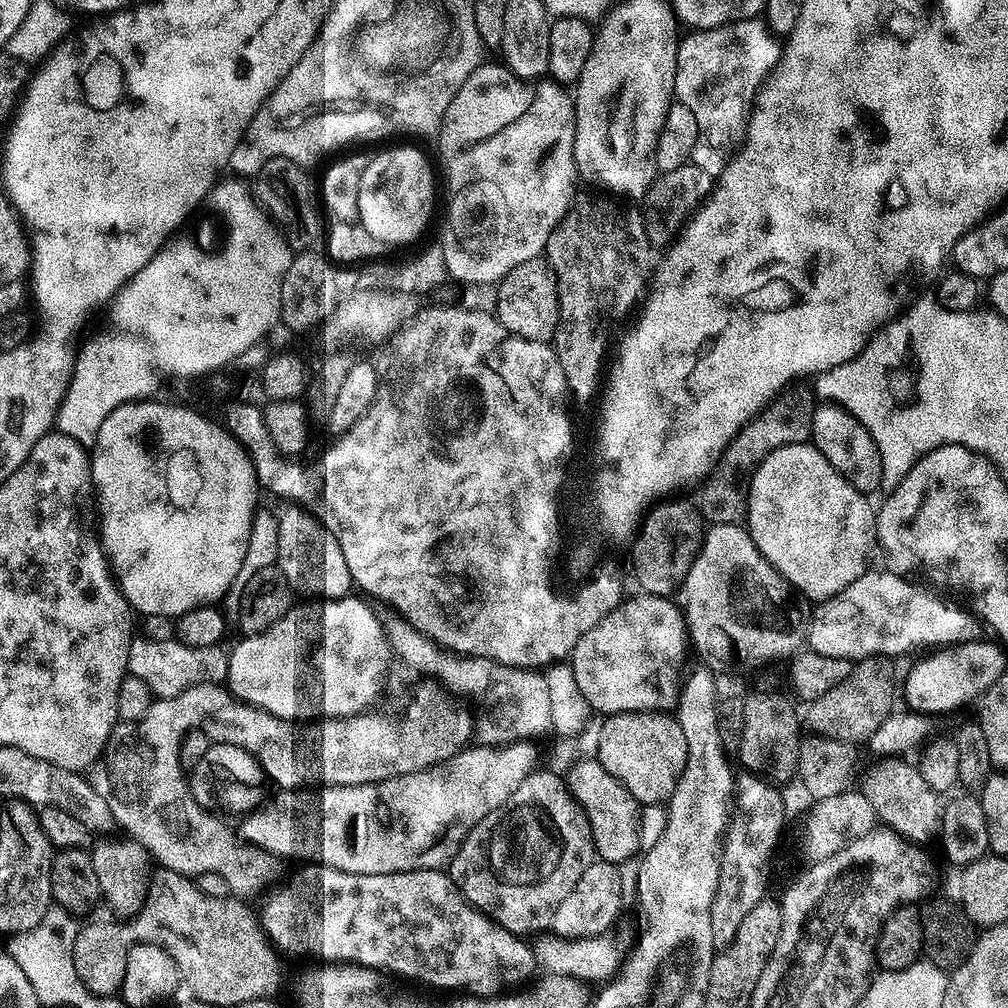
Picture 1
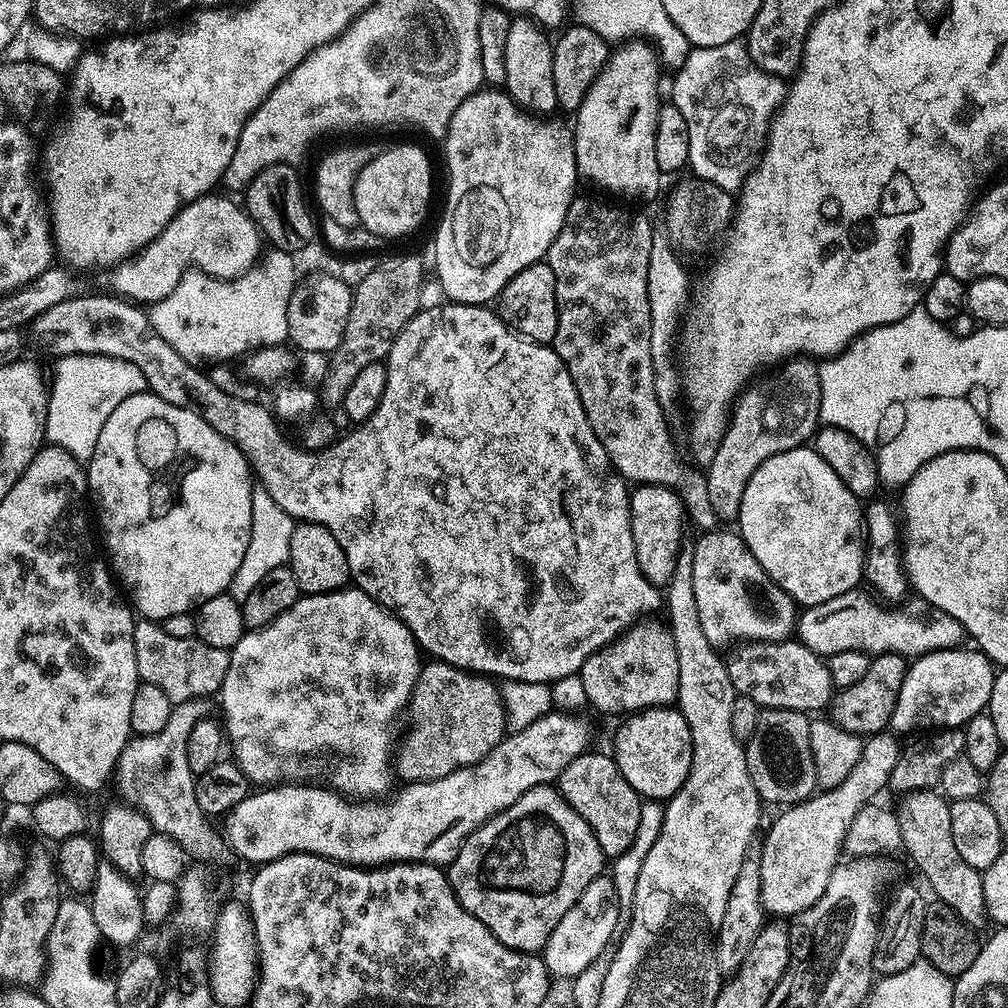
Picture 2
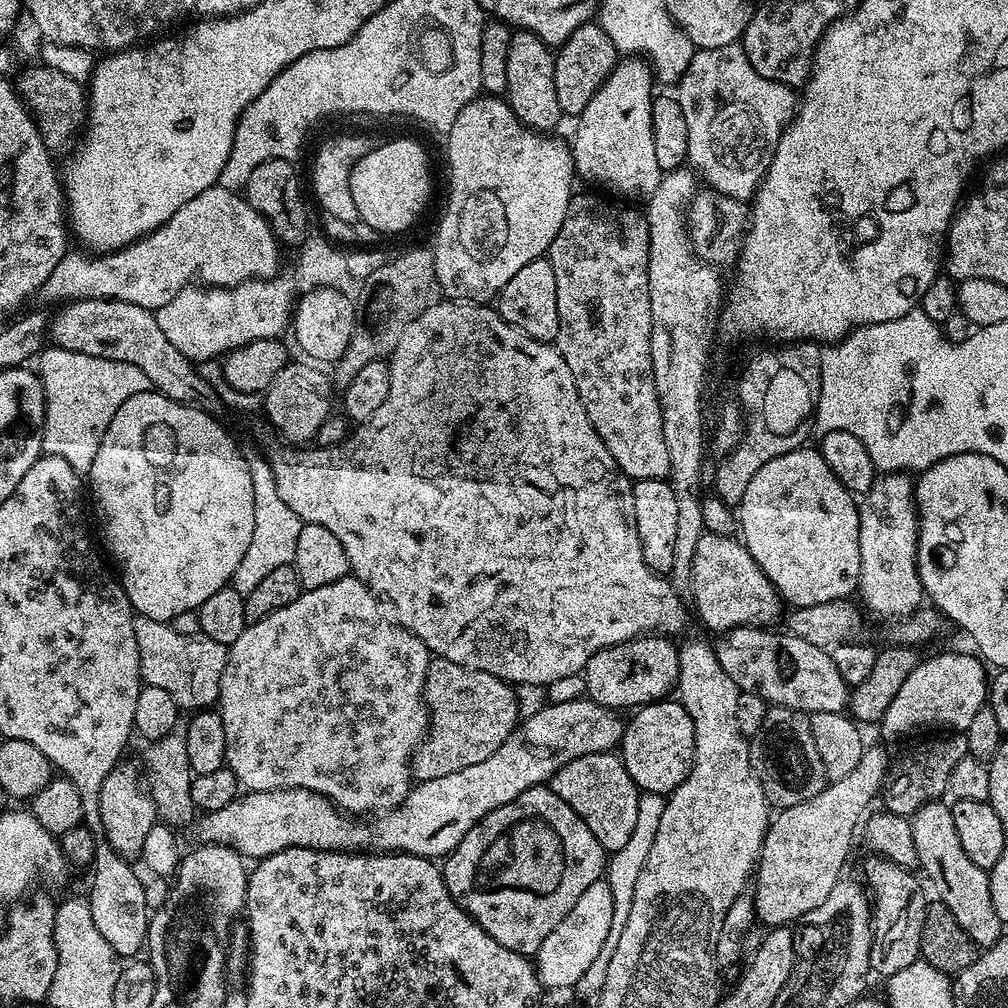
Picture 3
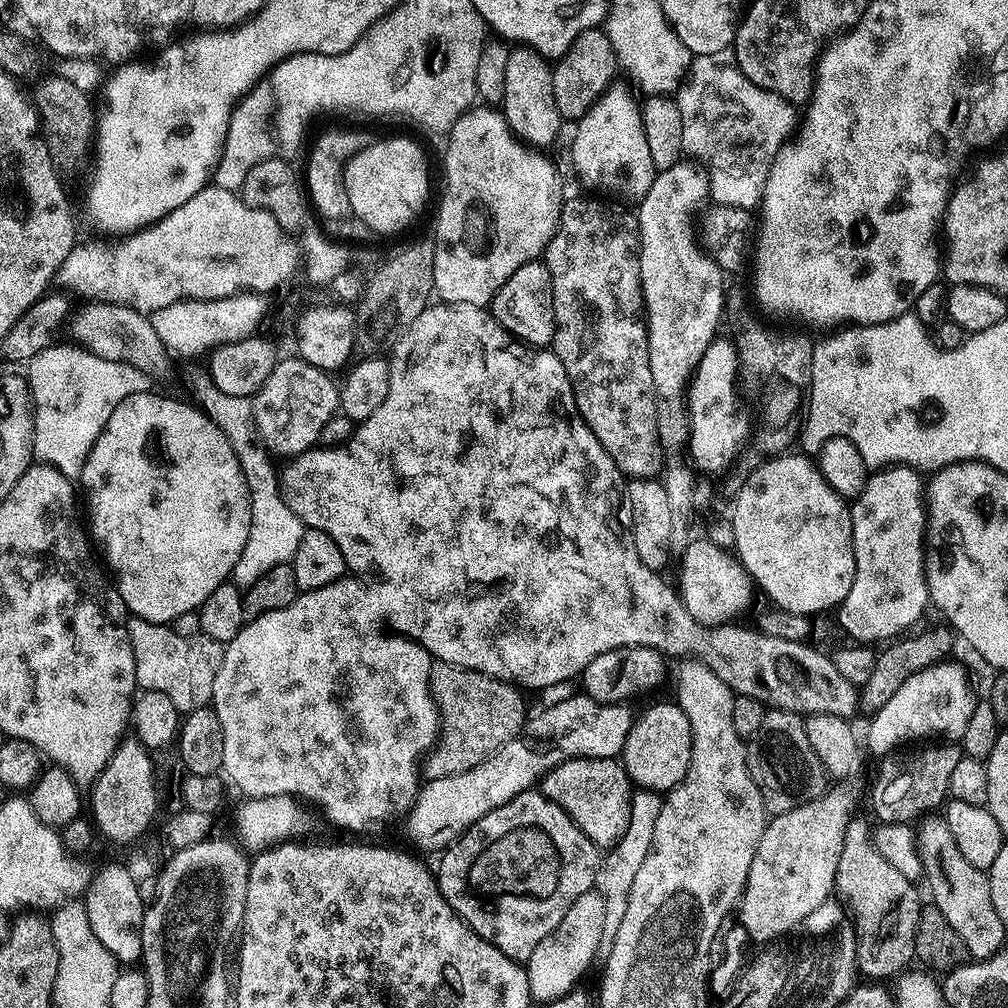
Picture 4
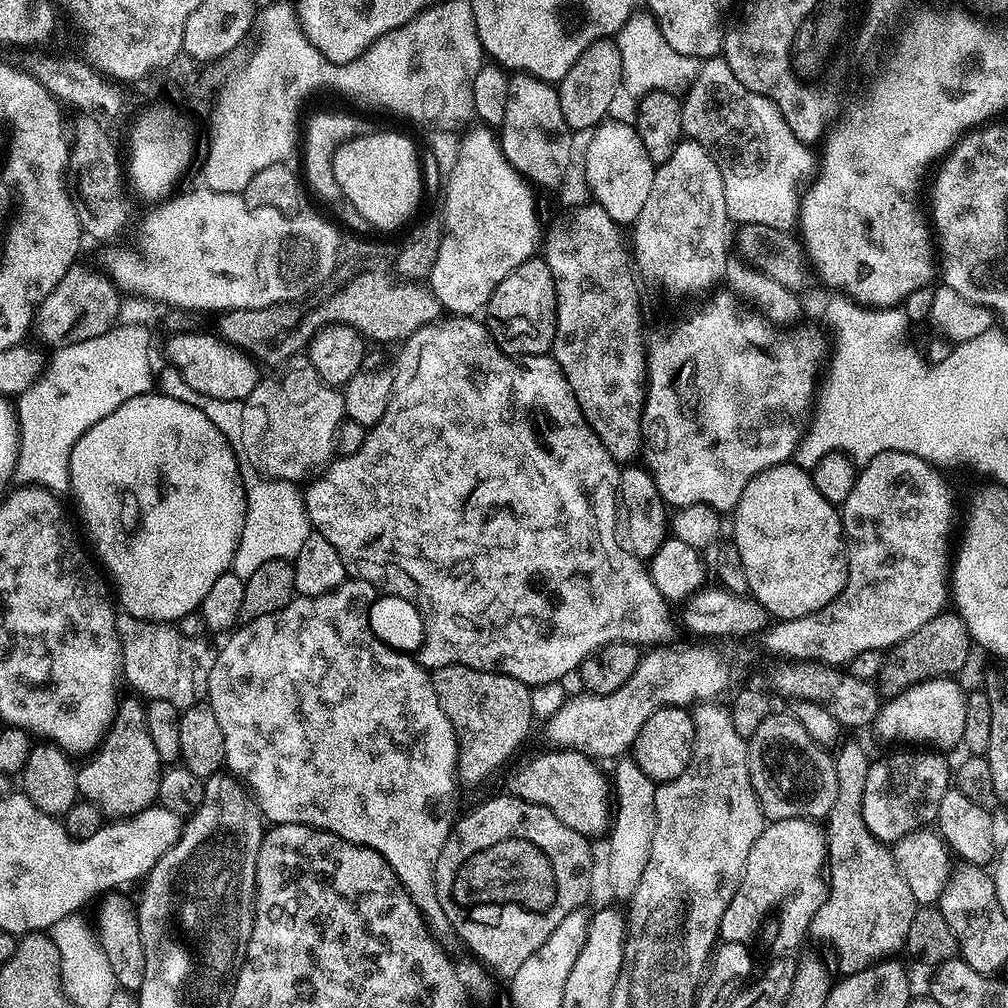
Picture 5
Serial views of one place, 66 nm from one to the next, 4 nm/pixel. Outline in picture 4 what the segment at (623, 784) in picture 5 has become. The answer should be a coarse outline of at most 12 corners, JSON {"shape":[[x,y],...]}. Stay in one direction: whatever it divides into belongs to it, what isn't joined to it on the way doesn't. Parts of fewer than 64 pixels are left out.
{"shape":[[633,791],[626,834],[603,853],[594,888],[604,946],[622,926],[630,886],[652,852],[661,793]]}

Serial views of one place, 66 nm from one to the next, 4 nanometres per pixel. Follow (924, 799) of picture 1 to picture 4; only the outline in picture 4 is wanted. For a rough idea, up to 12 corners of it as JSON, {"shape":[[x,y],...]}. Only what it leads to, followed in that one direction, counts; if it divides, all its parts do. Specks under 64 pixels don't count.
{"shape":[[943,818],[920,826],[931,903],[973,961],[1005,947],[987,871]]}

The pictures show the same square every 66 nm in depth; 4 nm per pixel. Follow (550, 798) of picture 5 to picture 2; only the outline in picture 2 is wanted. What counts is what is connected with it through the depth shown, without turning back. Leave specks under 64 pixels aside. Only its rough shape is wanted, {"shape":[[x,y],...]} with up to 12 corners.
{"shape":[[585,750],[562,770],[564,801],[605,857],[638,834],[642,797],[611,755]]}

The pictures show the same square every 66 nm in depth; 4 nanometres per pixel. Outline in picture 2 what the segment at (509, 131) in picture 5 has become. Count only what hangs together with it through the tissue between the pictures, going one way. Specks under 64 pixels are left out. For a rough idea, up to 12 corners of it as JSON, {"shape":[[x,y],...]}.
{"shape":[[520,14],[506,34],[506,91],[522,108],[557,107],[553,41]]}

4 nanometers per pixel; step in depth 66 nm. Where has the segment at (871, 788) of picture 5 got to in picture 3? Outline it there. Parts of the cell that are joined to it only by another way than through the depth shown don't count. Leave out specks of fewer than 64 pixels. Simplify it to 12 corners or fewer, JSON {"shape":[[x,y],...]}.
{"shape":[[962,734],[928,740],[891,765],[883,807],[911,817],[947,793]]}

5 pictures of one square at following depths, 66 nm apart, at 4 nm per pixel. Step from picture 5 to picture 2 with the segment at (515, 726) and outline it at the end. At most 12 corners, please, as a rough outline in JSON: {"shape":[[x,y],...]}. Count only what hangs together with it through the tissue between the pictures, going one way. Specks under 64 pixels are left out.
{"shape":[[443,662],[412,687],[401,781],[477,764],[506,735],[501,689]]}

